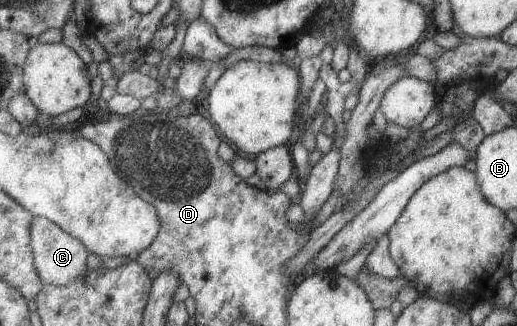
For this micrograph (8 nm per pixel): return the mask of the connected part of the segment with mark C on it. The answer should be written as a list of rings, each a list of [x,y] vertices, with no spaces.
[[[33,215],[31,217],[31,223],[29,223],[29,239],[33,265],[42,284],[65,287],[73,279],[86,272],[87,267],[85,261],[87,256],[89,256],[89,251],[83,247],[81,241],[77,241],[77,239],[65,233],[61,227],[57,227],[55,223],[51,223],[45,217],[39,217],[39,215]]]

